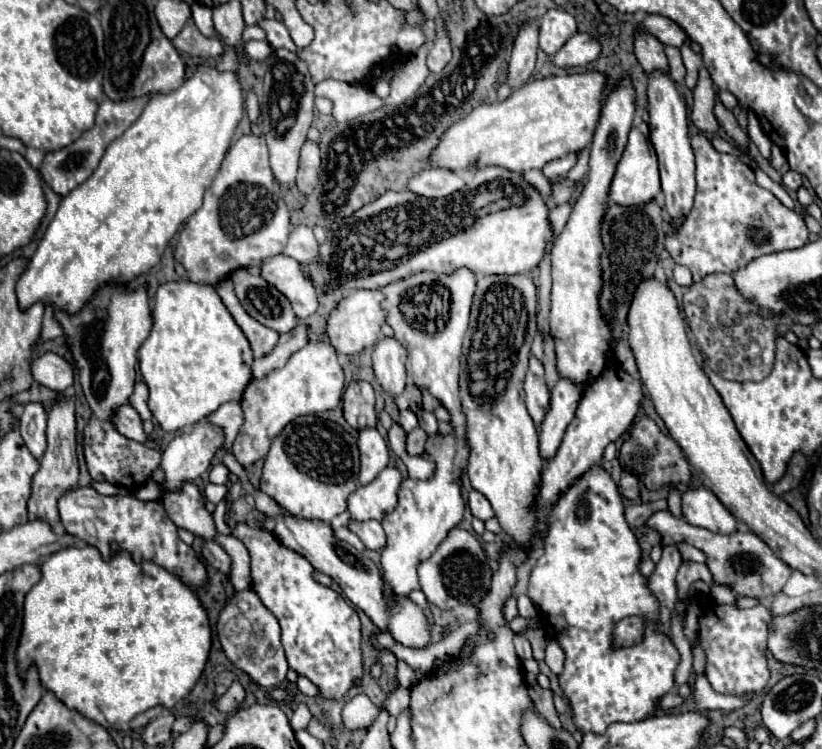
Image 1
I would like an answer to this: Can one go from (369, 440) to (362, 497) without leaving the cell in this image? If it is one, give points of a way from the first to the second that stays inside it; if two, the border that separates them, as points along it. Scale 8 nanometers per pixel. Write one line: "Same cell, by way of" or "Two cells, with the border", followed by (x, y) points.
Two cells, with the border (358, 485), (364, 486), (368, 483), (371, 483), (387, 466), (389, 466)

